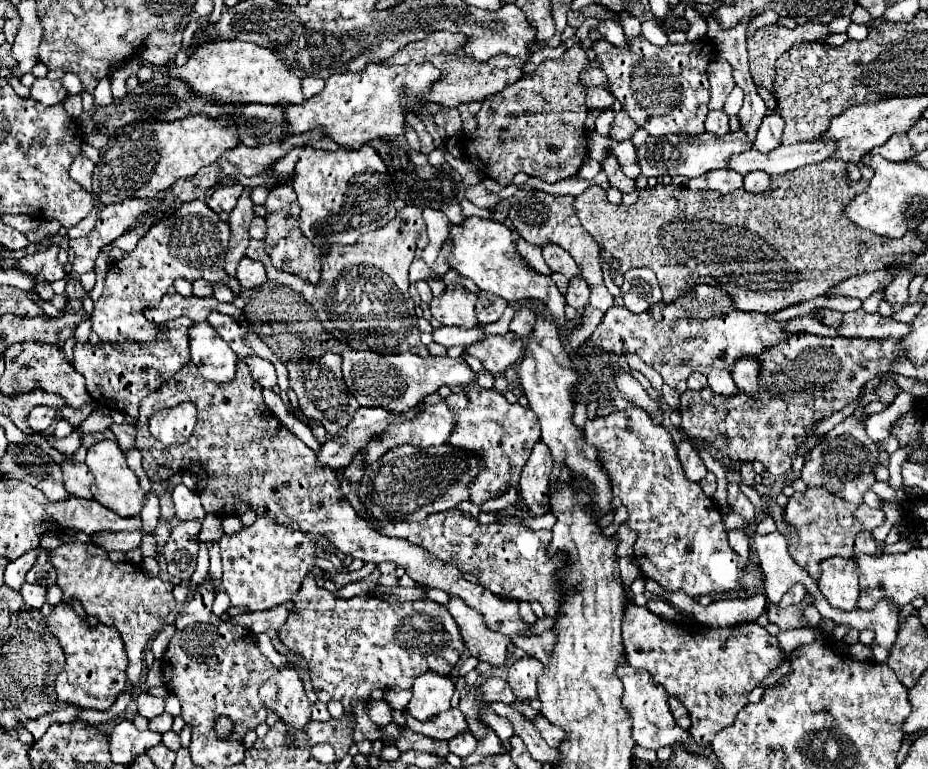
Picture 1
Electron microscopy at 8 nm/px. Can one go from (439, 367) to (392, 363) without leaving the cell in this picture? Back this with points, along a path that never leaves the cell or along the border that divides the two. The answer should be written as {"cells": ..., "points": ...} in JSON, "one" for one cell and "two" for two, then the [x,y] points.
{"cells":"one","points":[[429,363]]}

